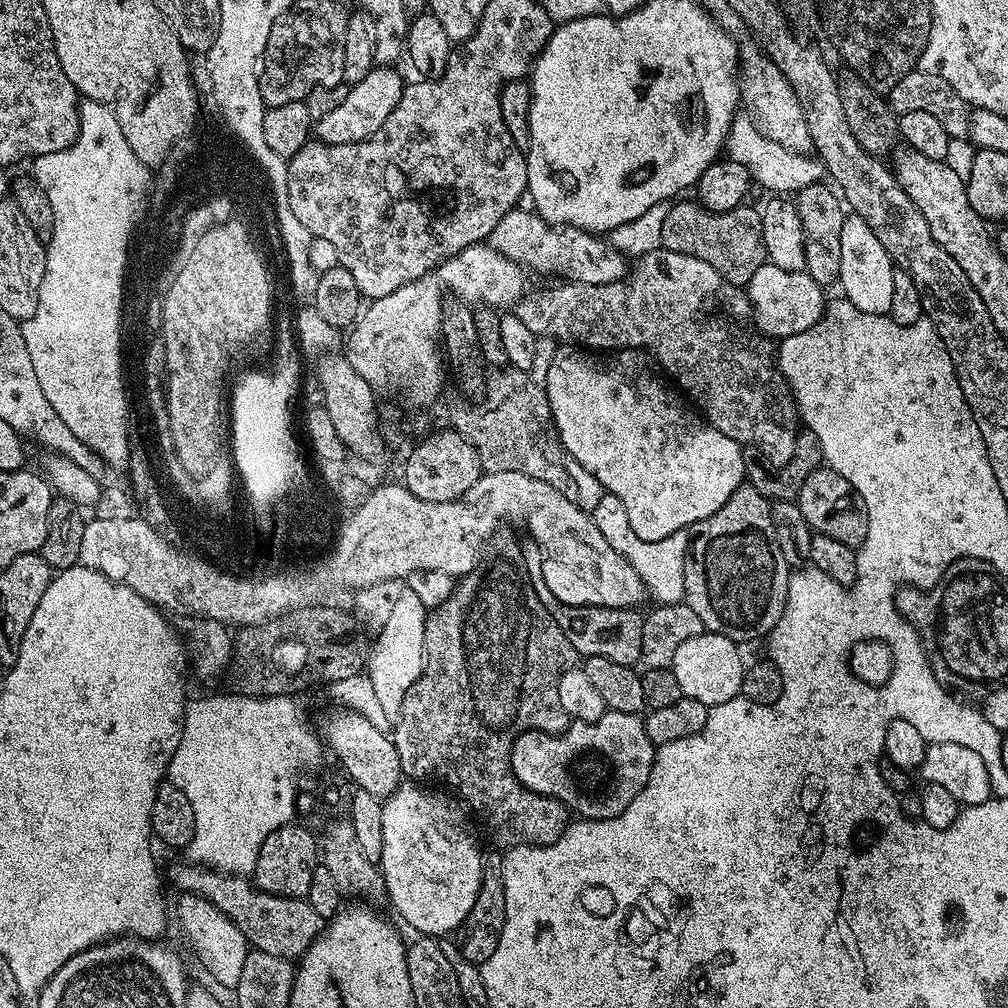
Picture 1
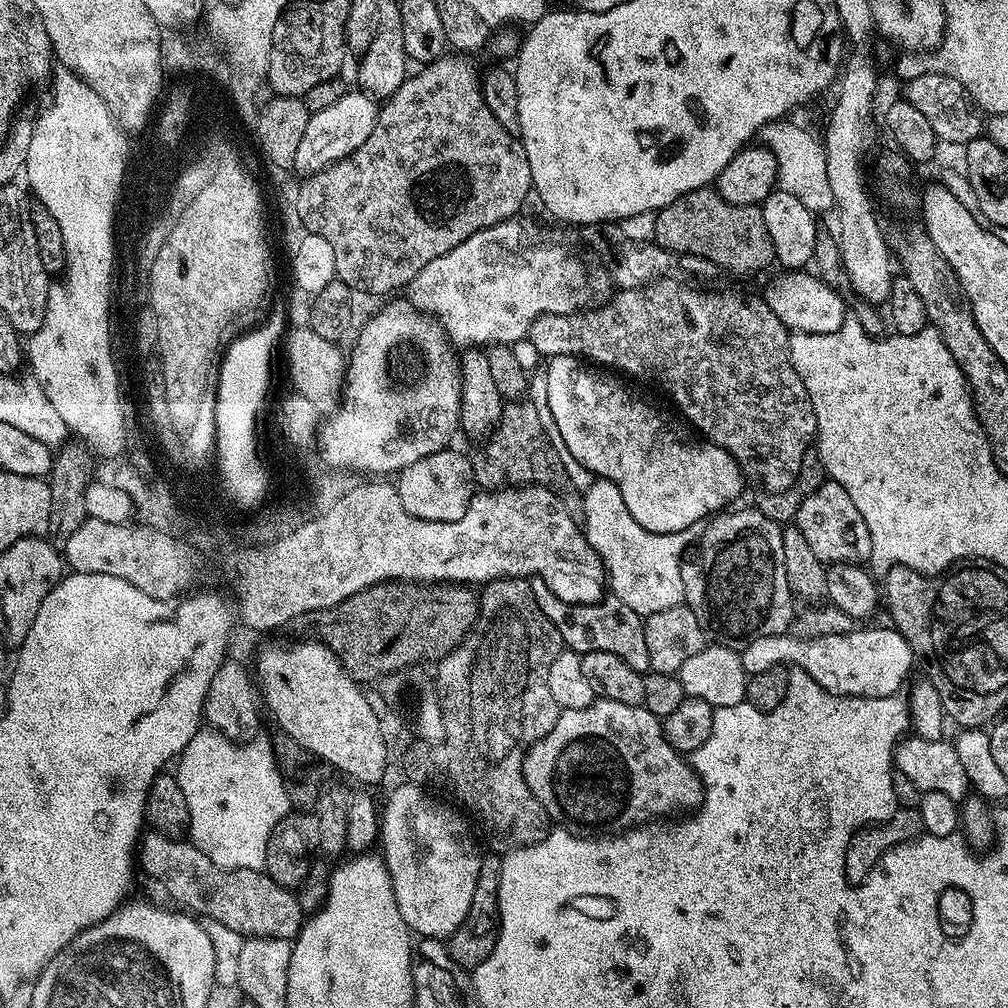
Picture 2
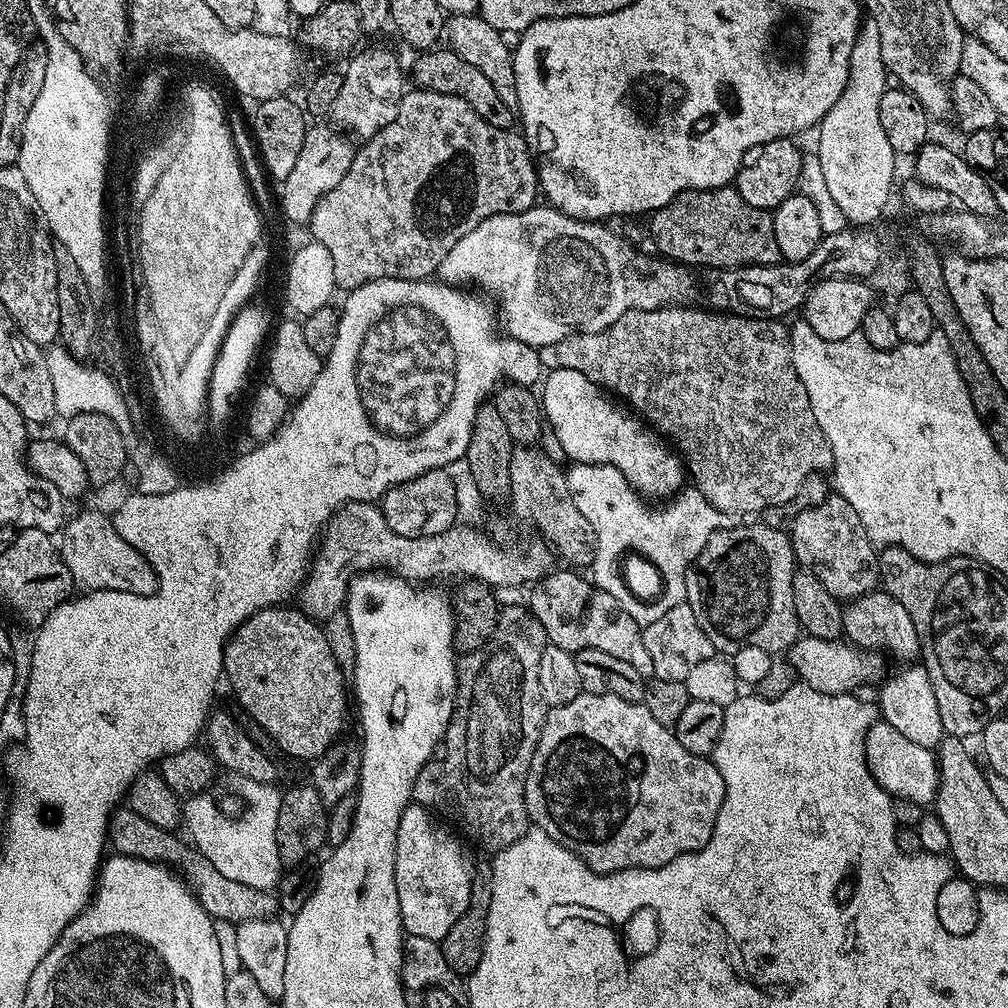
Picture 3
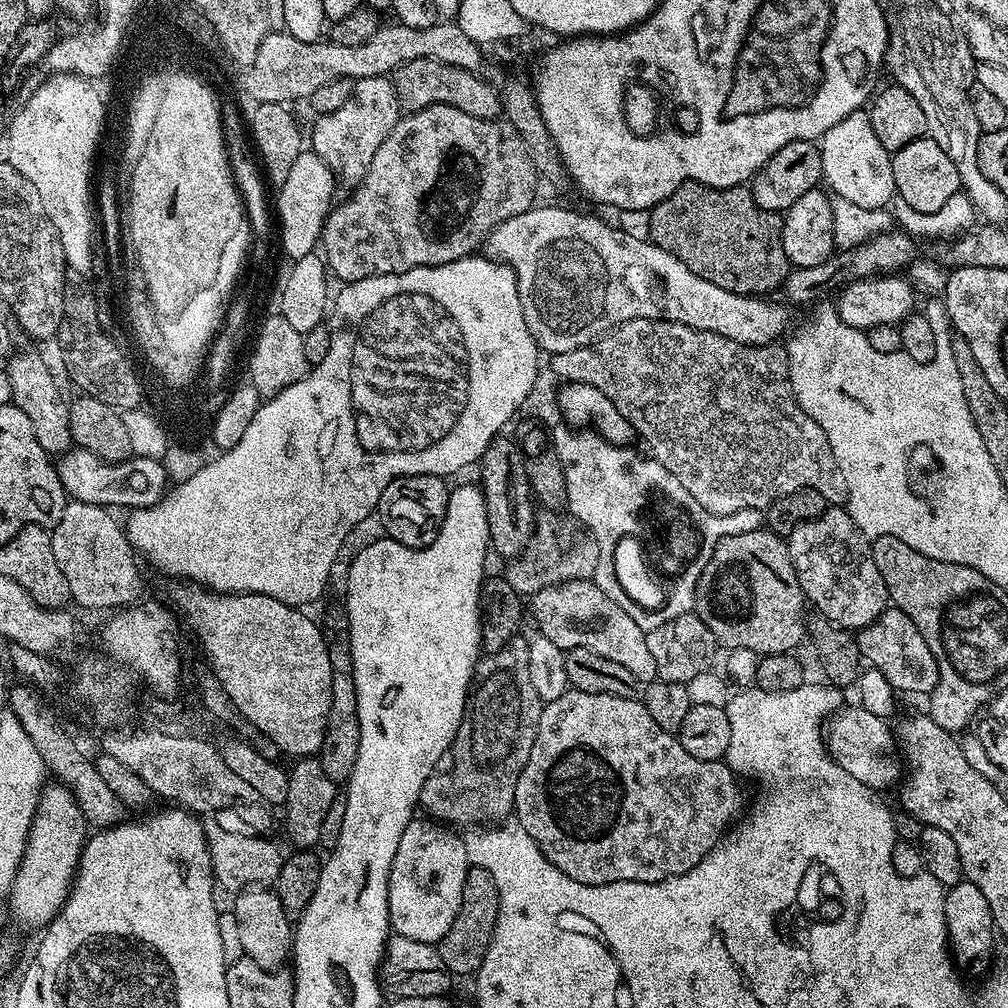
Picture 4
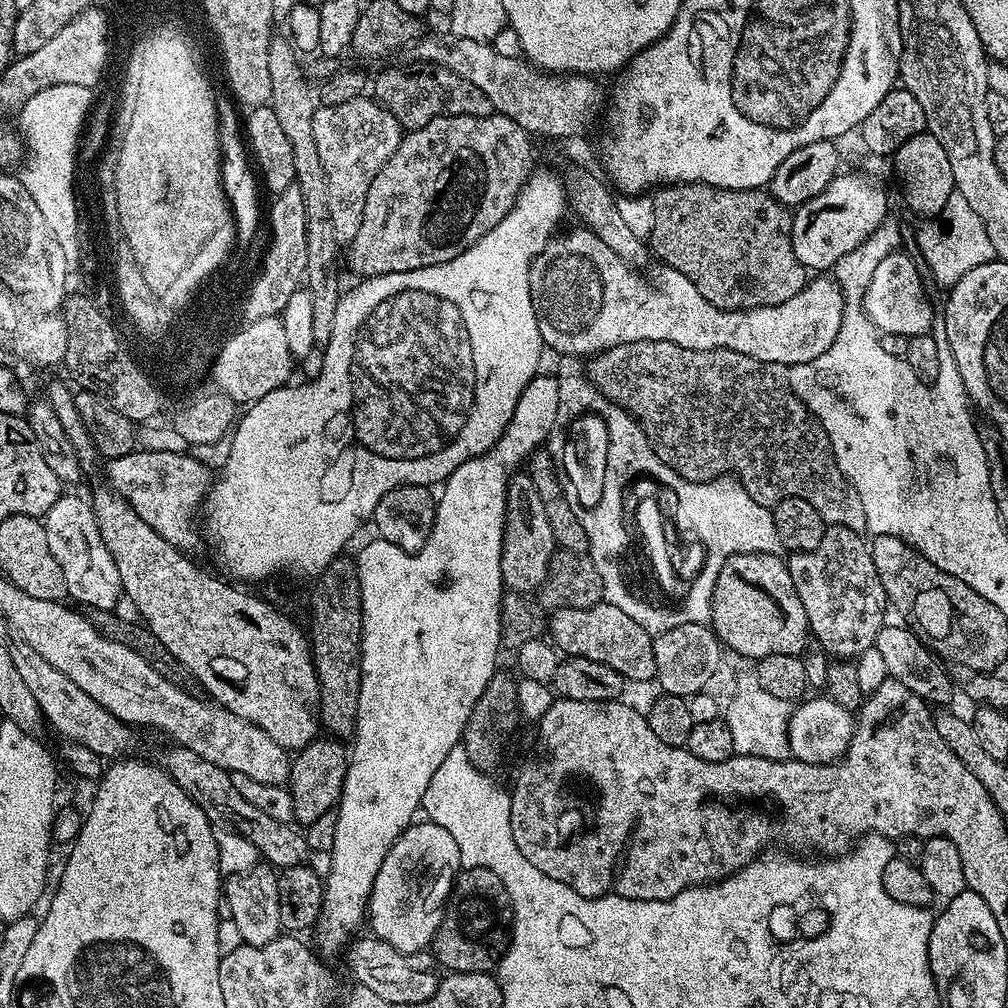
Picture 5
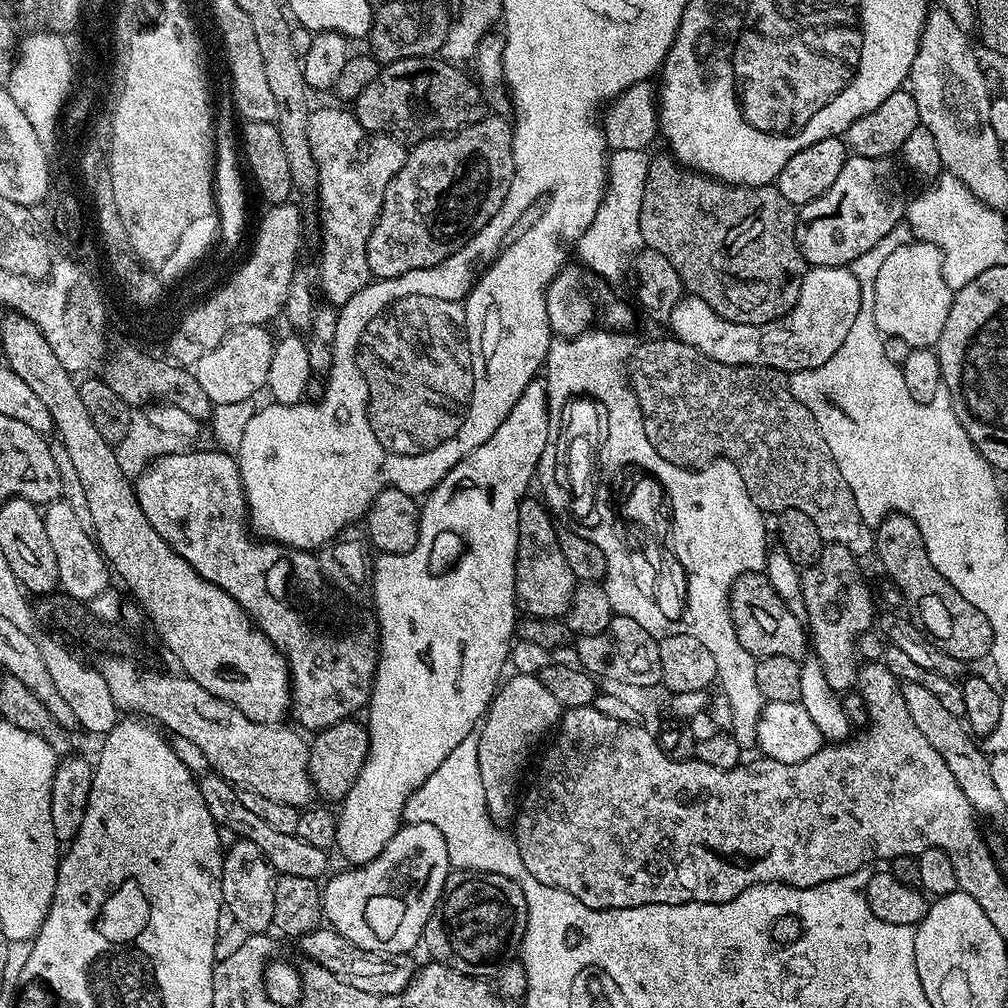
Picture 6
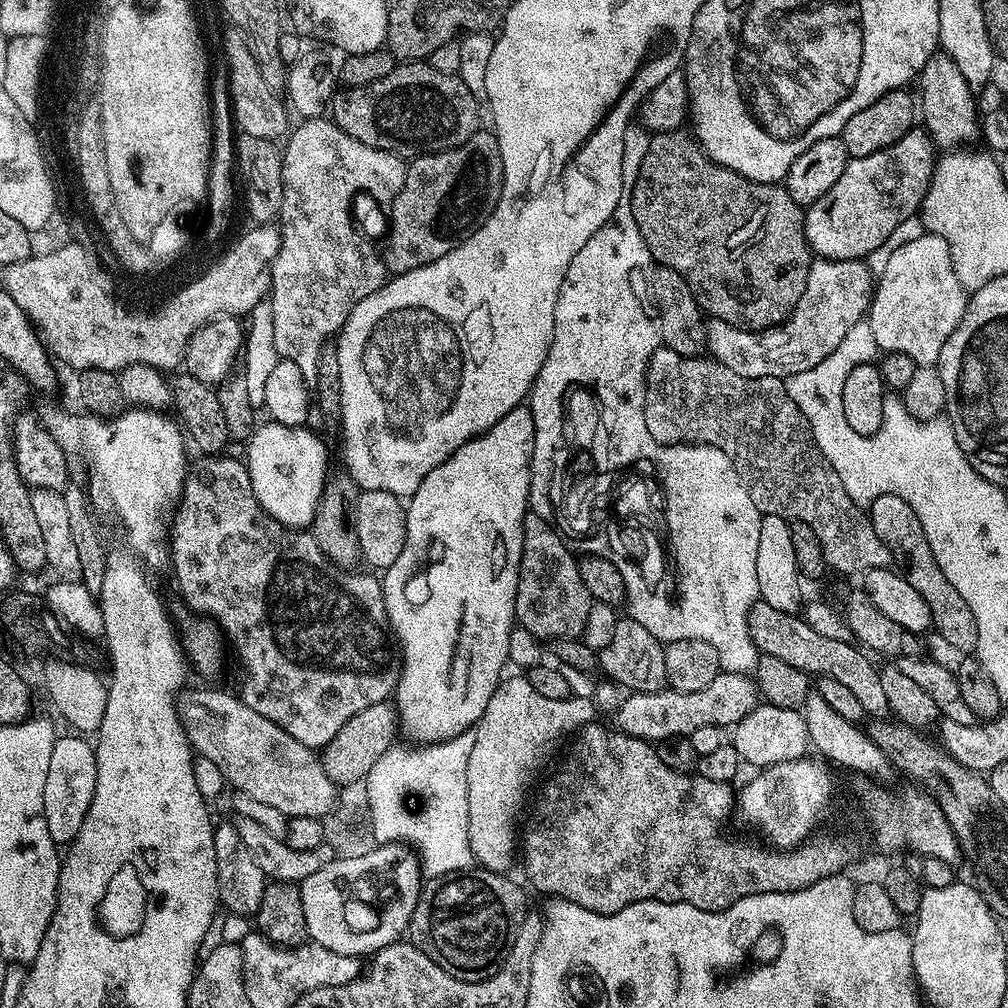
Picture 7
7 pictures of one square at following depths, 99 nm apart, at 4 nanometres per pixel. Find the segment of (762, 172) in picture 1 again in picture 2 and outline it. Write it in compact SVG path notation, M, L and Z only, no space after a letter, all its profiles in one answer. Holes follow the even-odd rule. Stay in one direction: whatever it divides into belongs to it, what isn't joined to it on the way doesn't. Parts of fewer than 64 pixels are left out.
M790 120L776 121L767 124L758 133L759 141L771 149L779 164L777 187L802 202L814 214L829 212L833 209L834 200L828 179L827 154L823 143L817 140L804 128L790 123Z

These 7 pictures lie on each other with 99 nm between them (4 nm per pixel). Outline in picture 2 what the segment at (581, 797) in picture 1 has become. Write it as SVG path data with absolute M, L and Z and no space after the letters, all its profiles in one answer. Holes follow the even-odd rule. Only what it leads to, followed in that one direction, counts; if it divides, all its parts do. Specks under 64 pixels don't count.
M597 698L592 701L590 706L586 706L582 710L563 710L554 722L550 734L546 734L542 739L536 740L530 745L523 753L522 759L524 762L524 781L530 786L534 798L538 798L542 810L546 810L549 821L553 825L565 828L568 832L576 833L578 836L611 838L628 831L633 826L644 826L649 822L671 817L668 816L671 812L685 811L684 813L687 813L689 810L695 810L704 800L704 784L698 778L691 763L681 753L676 752L674 746L670 746L670 742L666 742L661 717L650 714L650 710L646 710L642 706L626 706L622 702Z

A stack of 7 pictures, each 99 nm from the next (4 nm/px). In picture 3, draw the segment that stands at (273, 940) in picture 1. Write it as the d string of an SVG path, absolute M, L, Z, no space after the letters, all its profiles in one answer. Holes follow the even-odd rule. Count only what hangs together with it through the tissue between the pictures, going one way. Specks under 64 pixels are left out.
M127 806L119 807L113 812L109 824L109 841L111 847L115 847L113 849L117 855L167 864L180 871L189 889L194 891L199 904L215 921L224 920L237 924L242 921L269 919L279 909L276 897L271 891L228 880L186 840L185 843L176 837L171 829L155 826Z

